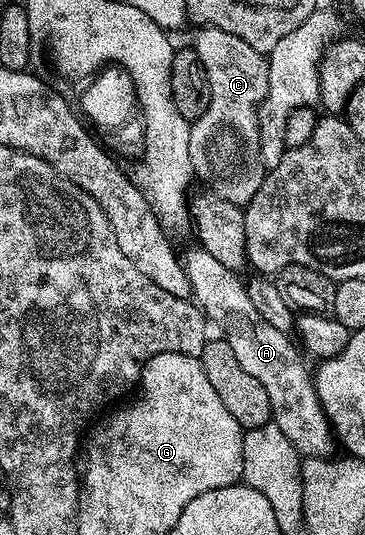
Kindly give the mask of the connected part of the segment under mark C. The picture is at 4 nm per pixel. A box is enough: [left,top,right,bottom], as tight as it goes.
[188,27,268,205]

